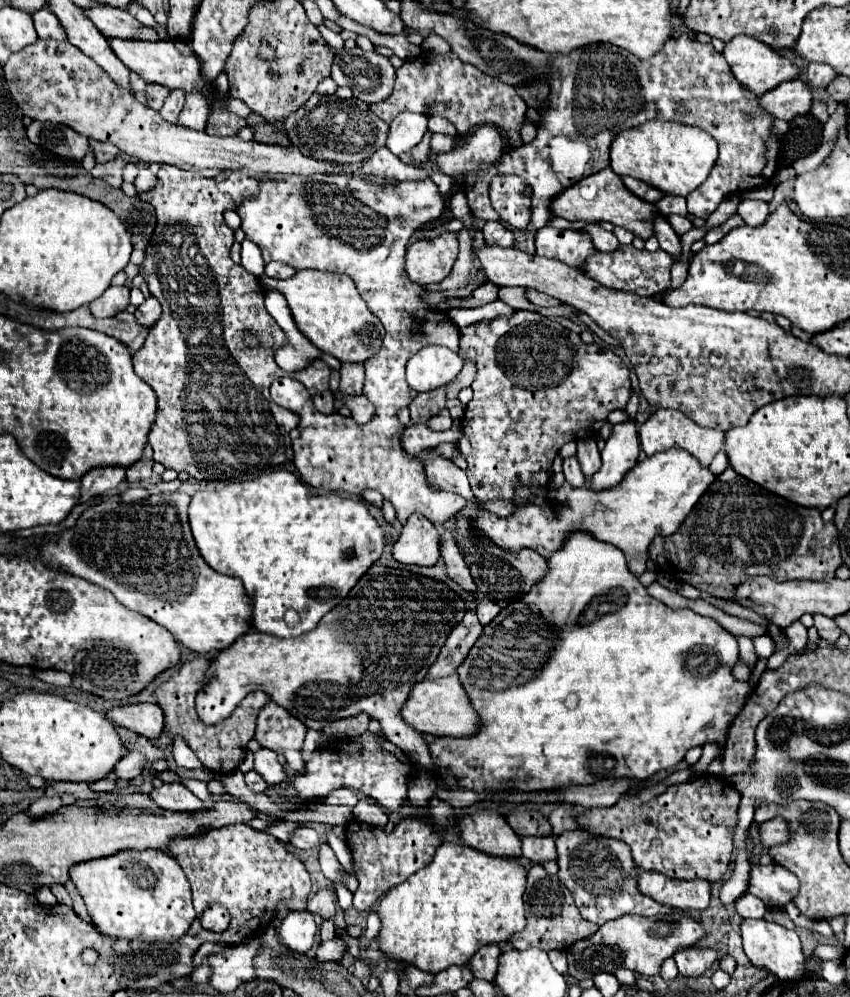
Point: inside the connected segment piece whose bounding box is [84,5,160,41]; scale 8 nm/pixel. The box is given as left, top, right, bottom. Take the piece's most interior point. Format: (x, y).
(112, 22)

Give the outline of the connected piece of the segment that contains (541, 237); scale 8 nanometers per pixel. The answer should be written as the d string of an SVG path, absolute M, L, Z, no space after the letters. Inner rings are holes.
M542 227L536 231L536 255L558 259L568 267L580 269L580 263L594 251L590 237L580 231L560 231L554 227Z

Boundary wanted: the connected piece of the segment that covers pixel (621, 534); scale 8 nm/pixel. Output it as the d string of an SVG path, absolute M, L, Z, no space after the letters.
M668 449L636 463L636 467L622 479L622 485L606 493L590 493L586 487L574 489L566 483L558 489L552 485L518 487L518 497L514 499L518 509L514 515L496 517L490 511L480 511L474 517L474 525L478 525L478 529L482 529L482 533L486 533L496 545L502 545L502 549L528 547L542 557L550 557L554 549L560 549L566 533L588 529L594 537L600 537L600 541L618 545L626 555L630 571L642 575L646 571L652 539L656 535L676 533L714 479L716 475L708 467L702 467L692 453L686 453L684 449Z

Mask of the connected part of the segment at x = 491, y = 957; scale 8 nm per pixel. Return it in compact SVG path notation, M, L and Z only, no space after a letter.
M490 943L476 951L476 955L470 959L470 967L474 971L474 977L484 981L494 981L498 973L498 957L500 957L500 945Z

